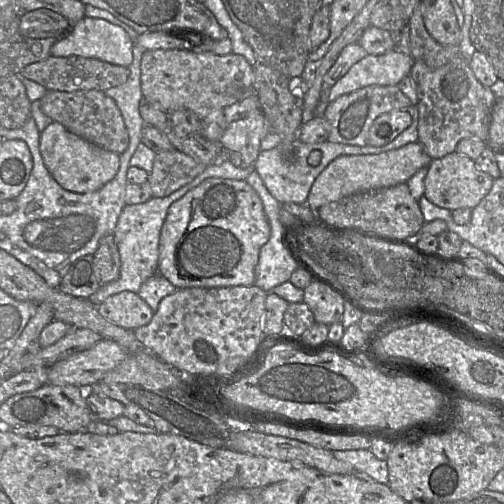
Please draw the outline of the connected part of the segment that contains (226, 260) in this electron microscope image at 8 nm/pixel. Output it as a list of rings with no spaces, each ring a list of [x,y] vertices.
[[[207,179],[169,207],[159,241],[158,274],[178,289],[252,286],[260,250],[270,235],[261,199],[247,180]]]

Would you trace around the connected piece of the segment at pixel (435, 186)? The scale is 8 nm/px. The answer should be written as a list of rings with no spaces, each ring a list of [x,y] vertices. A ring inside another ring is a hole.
[[[454,152],[431,161],[424,179],[424,196],[434,205],[451,212],[462,208],[473,209],[490,192],[494,180],[481,171],[474,160]]]

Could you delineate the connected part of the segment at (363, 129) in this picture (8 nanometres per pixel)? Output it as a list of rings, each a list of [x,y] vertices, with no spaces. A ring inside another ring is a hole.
[[[398,86],[390,88],[365,88],[340,96],[331,102],[324,112],[330,125],[328,142],[363,147],[368,143],[369,131],[378,117],[394,110],[408,111],[408,98]]]

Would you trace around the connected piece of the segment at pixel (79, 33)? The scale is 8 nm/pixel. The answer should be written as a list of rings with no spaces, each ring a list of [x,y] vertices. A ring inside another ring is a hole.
[[[86,16],[75,25],[69,36],[52,46],[51,55],[55,57],[82,56],[128,67],[133,61],[134,45],[135,42],[121,27],[104,19]]]

